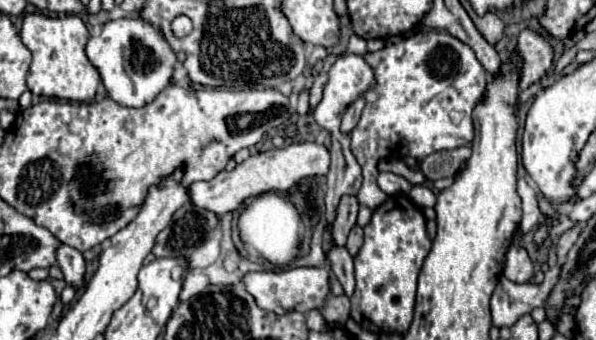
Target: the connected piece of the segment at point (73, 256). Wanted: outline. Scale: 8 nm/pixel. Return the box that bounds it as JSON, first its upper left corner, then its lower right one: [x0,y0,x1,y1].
[56,244,86,290]

